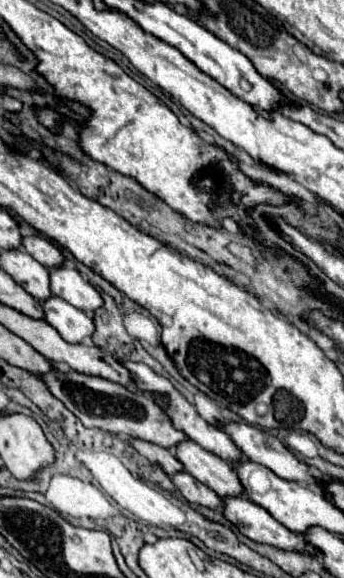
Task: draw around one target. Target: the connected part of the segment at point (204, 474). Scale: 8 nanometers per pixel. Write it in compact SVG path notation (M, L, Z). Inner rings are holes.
M179 441L175 445L175 457L181 461L187 473L191 473L203 485L209 485L209 489L213 489L219 497L235 497L243 493L241 483L229 463L199 447L195 441Z

